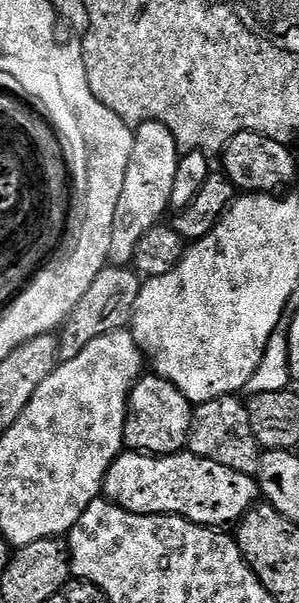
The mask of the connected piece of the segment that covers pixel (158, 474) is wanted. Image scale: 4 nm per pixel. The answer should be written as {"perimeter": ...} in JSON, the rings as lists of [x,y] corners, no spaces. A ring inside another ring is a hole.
{"perimeter":[[[123,452],[105,473],[103,494],[112,505],[123,508],[127,512],[173,514],[177,518],[186,518],[188,522],[200,526],[229,528],[240,522],[247,511],[258,505],[261,489],[257,487],[257,479],[254,475],[235,472],[235,468],[215,464],[215,460],[200,458],[188,452],[159,455]]]}

